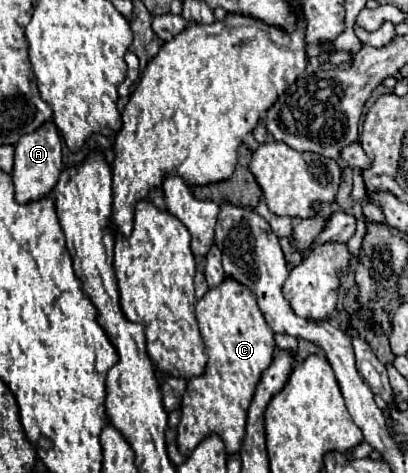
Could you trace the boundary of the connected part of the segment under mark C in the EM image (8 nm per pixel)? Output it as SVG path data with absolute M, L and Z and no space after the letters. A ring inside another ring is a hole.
M231 276L197 302L197 320L209 360L201 376L187 380L177 426L177 446L183 456L189 456L205 436L217 432L223 438L227 452L237 452L245 436L247 408L255 386L273 362L275 338L255 304L255 294Z

